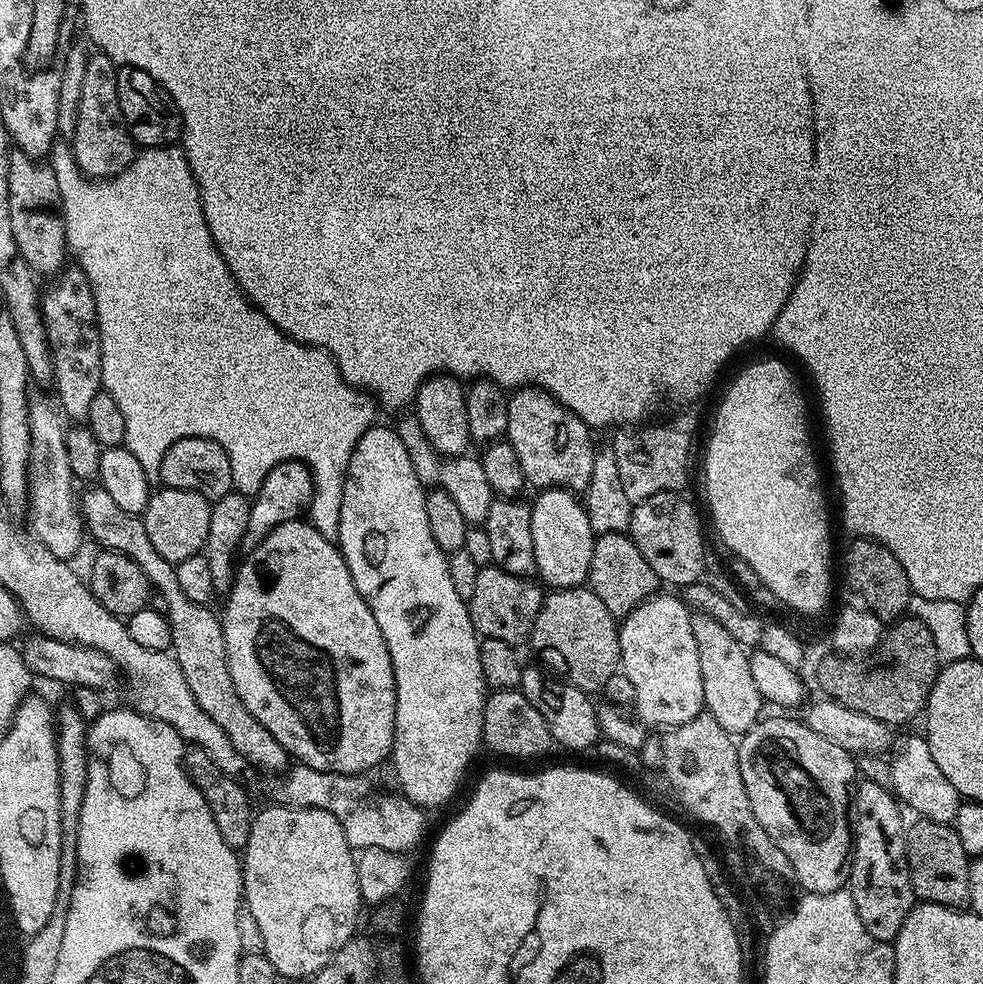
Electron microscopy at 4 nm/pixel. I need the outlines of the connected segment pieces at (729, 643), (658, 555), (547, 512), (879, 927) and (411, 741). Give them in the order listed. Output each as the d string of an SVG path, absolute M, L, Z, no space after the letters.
M692 612L690 630L694 634L694 646L698 646L700 655L705 709L712 715L714 722L722 726L722 730L733 734L748 732L762 716L762 697L758 686L754 686L754 677L750 675L749 653L744 645L730 638L726 626L710 618L710 614Z
M659 492L650 498L639 501L633 507L632 517L627 535L632 537L634 546L642 550L642 558L650 562L650 570L654 570L657 581L668 584L683 586L695 584L704 575L704 560L706 550L704 550L704 532L700 529L700 516L696 513L696 508L688 500L683 500L683 495L675 492Z
M563 487L543 489L538 496L540 497L534 502L531 501L530 504L532 509L530 530L534 533L535 575L552 590L579 588L587 581L590 574L590 558L594 558L594 546L597 537L597 533L593 532L590 526L590 518L588 511L584 509L583 499L575 491L569 491Z
M861 779L855 785L850 800L854 847L850 853L846 884L854 898L854 906L858 906L858 918L862 918L862 926L866 926L874 938L889 942L895 941L902 930L902 922L906 922L917 903L908 873L903 814L900 801L885 785L866 779Z
M380 427L368 428L366 434L362 434L362 438L358 438L358 446L348 463L348 473L344 475L344 489L340 503L338 547L344 555L344 561L350 570L350 578L354 582L358 594L362 594L366 606L370 606L370 610L374 614L374 622L378 622L378 630L382 630L382 638L386 638L386 646L390 650L394 678L396 679L396 733L392 739L390 760L398 770L400 792L408 801L412 801L424 810L430 810L430 808L442 807L459 790L460 783L464 780L464 771L471 766L476 751L482 748L486 685L480 661L480 640L470 622L468 605L460 599L454 590L454 581L450 579L450 570L448 569L448 556L439 548L438 542L430 532L430 520L426 518L426 489L414 474L409 455L406 454L406 447L402 444L402 439L396 433L395 427Z

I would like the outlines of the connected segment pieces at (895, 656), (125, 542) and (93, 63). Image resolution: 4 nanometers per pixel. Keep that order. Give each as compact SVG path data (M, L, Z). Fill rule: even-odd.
M904 614L896 620L881 636L880 645L873 652L861 655L859 658L843 654L831 655L822 657L820 665L816 668L816 684L824 691L821 693L858 714L866 714L870 718L878 718L885 722L912 720L915 716L917 719L923 713L924 707L928 705L930 690L942 667L933 634L926 623L911 614Z
M93 488L81 494L78 504L83 525L90 538L94 538L101 547L113 552L126 554L131 560L138 562L146 574L149 584L155 588L168 603L166 617L169 622L170 638L172 639L170 651L175 656L178 666L182 666L182 675L186 678L186 686L190 686L190 694L194 694L194 702L226 730L226 738L244 756L249 765L257 764L260 768L272 772L275 768L287 769L290 764L288 751L282 747L246 710L242 698L238 698L238 690L234 690L234 678L230 678L230 666L226 658L226 642L224 641L224 625L221 617L211 612L211 607L190 602L186 592L179 585L175 565L162 558L150 543L147 537L145 524L140 516L134 516L116 505L114 498L107 494L104 488Z
M93 51L86 62L82 94L79 95L77 125L70 139L76 165L89 178L117 176L132 161L138 148L127 130L118 106L116 63L105 52Z

